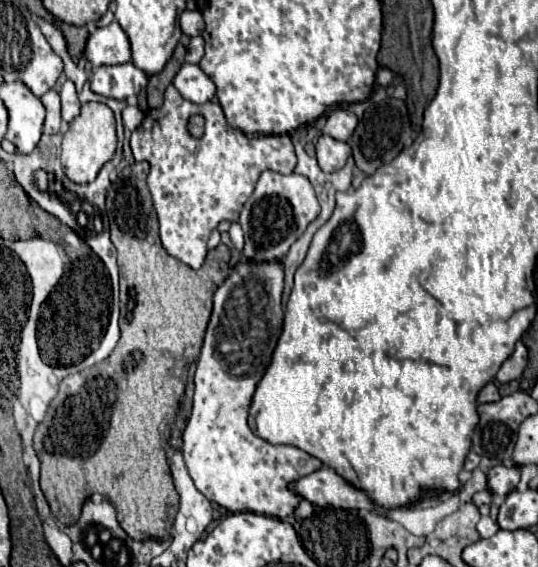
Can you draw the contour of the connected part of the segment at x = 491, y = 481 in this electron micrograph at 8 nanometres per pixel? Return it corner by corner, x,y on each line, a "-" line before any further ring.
496,465
488,471
488,489
494,495
510,493
520,481
520,469
514,465

